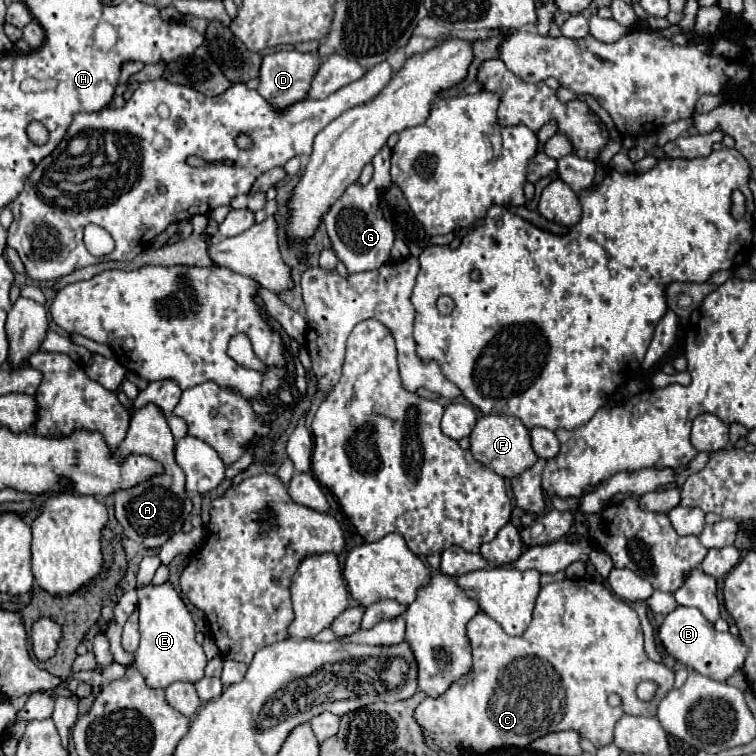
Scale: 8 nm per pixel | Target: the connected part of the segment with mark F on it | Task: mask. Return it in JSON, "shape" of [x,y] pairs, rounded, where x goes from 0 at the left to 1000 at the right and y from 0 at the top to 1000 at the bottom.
{"shape":[[[638,549],[622,573],[622,597],[627,607],[638,610],[646,620],[664,631],[683,631],[709,612],[709,599],[701,589],[701,573],[685,552],[675,549]]]}

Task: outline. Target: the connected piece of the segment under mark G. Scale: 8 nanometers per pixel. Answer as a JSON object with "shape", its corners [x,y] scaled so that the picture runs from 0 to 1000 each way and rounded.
{"shape":[[[505,194],[497,202],[497,208],[492,210],[492,216],[495,216],[495,231],[492,231],[489,242],[487,245],[476,245],[476,242],[463,245],[455,253],[455,258],[429,284],[429,298],[431,298],[434,313],[439,316],[439,327],[463,361],[492,358],[492,356],[508,351],[516,343],[516,329],[521,321],[521,303],[508,290],[508,282],[503,274],[503,269],[505,269],[503,253],[508,253],[508,250],[513,250],[513,245],[519,245],[516,197]]]}

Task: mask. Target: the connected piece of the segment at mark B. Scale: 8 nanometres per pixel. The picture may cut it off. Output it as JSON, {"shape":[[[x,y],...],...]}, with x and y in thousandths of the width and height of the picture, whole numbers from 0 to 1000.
{"shape":[[[894,803],[889,811],[884,811],[873,827],[870,843],[892,872],[897,872],[910,885],[918,885],[947,901],[960,901],[966,893],[979,888],[989,866],[989,853],[979,843],[947,835],[944,827],[918,803]]]}

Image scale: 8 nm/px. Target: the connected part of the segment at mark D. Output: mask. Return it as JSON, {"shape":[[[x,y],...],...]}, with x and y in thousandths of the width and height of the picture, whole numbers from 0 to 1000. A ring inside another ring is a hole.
{"shape":[[[368,67],[357,70],[347,78],[344,89],[344,112],[341,123],[362,142],[362,144],[381,144],[381,139],[389,139],[392,134],[407,131],[407,118],[413,110],[413,102],[421,97],[426,86],[423,73],[415,70],[397,70],[397,67]]]}

